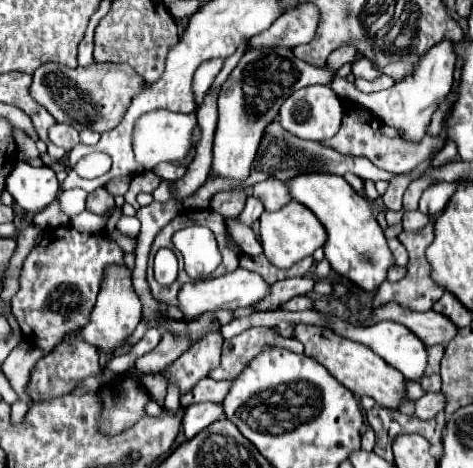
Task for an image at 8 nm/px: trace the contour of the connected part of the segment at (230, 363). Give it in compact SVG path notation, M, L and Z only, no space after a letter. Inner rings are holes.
M257 327L257 329L249 329L233 339L227 339L223 343L223 353L221 353L221 365L217 369L213 369L207 377L215 379L215 381L225 381L225 379L235 379L235 375L239 375L239 371L243 371L243 367L267 345L275 345L275 347L285 347L293 353L303 353L303 343L297 339L285 339L279 333L271 331L269 327Z

